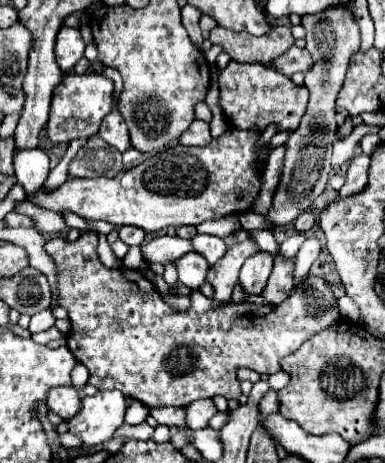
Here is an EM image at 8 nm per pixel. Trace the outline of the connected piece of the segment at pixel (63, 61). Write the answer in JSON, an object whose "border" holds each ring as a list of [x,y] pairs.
{"border":[[[61,28],[55,42],[55,60],[63,72],[73,70],[73,66],[83,58],[85,42],[77,28]]]}

